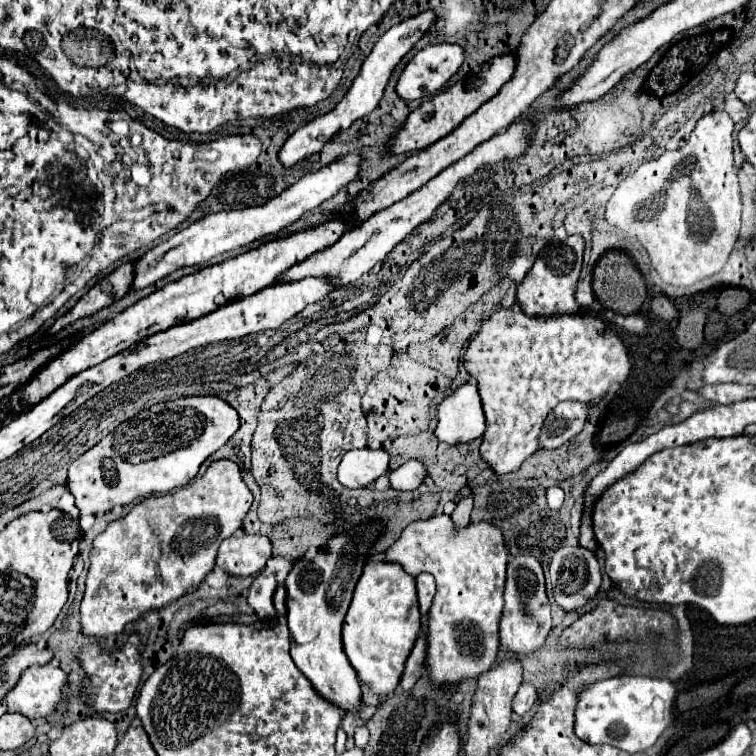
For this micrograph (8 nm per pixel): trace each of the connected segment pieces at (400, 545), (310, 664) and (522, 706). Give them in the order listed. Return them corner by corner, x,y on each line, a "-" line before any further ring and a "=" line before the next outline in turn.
443,513
410,523
400,539
384,551
384,561
402,565
412,577
426,571
436,579
438,591
426,625
430,679
434,683
458,683
488,671
498,653
498,621
508,563
500,529
490,523
470,523
464,531
456,531
450,515
=
360,525
356,531
352,531
352,535
342,533
338,537
332,537
326,551
320,551
312,561
296,561
286,579
290,655
322,699
352,715
358,715
362,709
362,689
344,653
342,623
352,599
354,585
366,563
368,549
378,539
378,535
380,525
=
522,683
516,697
514,697
514,703
512,703
512,709
514,713
518,713
520,717
526,717
530,713
530,709
534,707
534,701
536,701
536,689
534,685
530,683

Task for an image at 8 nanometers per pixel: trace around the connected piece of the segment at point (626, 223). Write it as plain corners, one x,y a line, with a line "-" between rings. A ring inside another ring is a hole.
714,111
704,115
684,147
666,151
658,159
642,163
632,175
628,175
612,199
606,205
606,221
614,229
636,239
648,253
652,269
658,277
674,287
690,287
716,275
728,261
740,233
740,187
736,177
736,167
732,161
732,129
734,121
726,117
724,111
-
672,237
686,237
682,241
672,241

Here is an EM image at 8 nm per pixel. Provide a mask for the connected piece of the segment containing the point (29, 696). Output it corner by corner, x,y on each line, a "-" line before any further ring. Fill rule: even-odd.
48,663
48,665
34,665
30,669
26,669
26,673
22,673
20,681
16,683
16,687
6,695
6,705
10,713
22,713
28,719
34,717
48,717
52,713
56,713
56,709
62,705
64,701
64,693
62,689
68,683
68,675
56,665

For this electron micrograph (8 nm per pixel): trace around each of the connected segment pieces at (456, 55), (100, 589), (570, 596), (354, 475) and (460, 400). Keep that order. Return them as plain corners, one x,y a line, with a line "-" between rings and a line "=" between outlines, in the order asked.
430,45
416,53
404,67
396,91
402,99
414,101
434,95
464,63
464,49
460,45
=
222,459
222,461
214,461
206,473
202,477
198,477
196,481
184,485
182,489
174,491
174,493
168,493
168,495
158,495
158,497
146,497
142,499
126,517
118,519
118,521
112,521
106,531
102,531
96,539
94,539
94,549
90,551
90,571
88,571
88,577
86,577
86,591
84,591
84,599
82,599
82,605
80,605
80,627
82,627
82,633
88,635
88,637
106,637
106,635
118,635
122,633
124,625
126,623
134,623
136,619
142,619
148,611
160,611
162,607
170,605
172,601
180,599
182,595
186,595
190,589
196,589
202,585
202,581
206,579
206,575
214,569
214,561
216,561
216,553
218,553
218,547
224,539
232,537
240,527
242,527
242,519
246,517
248,509
252,505
252,493
250,489
246,487
246,483
242,481
240,477
240,469
238,469
238,463
230,461
230,459
=
560,547
552,561
550,561
550,583
552,583
552,595
556,599
556,603
566,609
566,611
574,611
580,609
582,605
586,605
590,599
596,597
598,589
600,589
600,565
596,561
596,555
584,547
=
352,449
342,457
338,467
338,481
346,489
364,489
372,485
378,477
388,473
390,455
384,449
=
466,383
438,405
436,437
448,445
468,443
484,435
486,419
478,387

